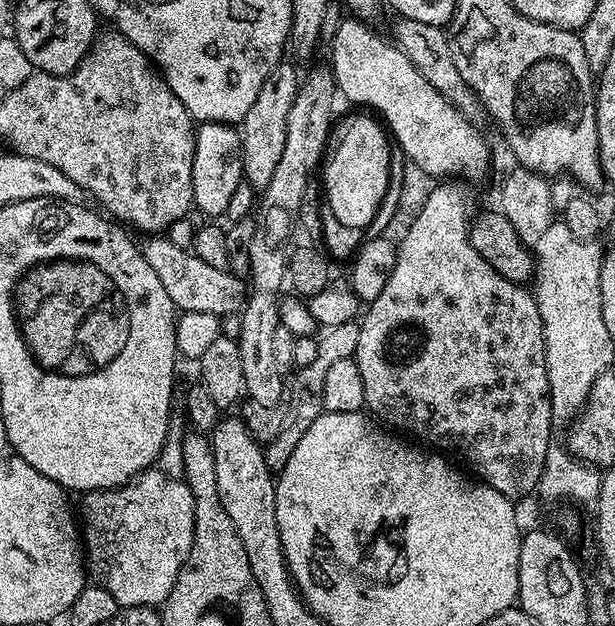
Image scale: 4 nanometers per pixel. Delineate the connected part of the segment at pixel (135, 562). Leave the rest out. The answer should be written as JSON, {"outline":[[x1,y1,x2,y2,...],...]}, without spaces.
{"outline":[[150,467,143,470,138,477,132,477,125,485,120,485,114,489,96,489,84,494,80,498,79,521,83,526,83,548,87,558,87,569,92,580,96,584,103,586,111,595,115,595,118,606,130,609,131,607,160,607,164,605,167,595,171,595,171,587,175,587,175,579,179,579,179,571,187,559,187,555,193,546,193,536,195,535,195,499,191,495,191,487,187,487,184,480,176,481,167,475,163,475,161,470]]}

